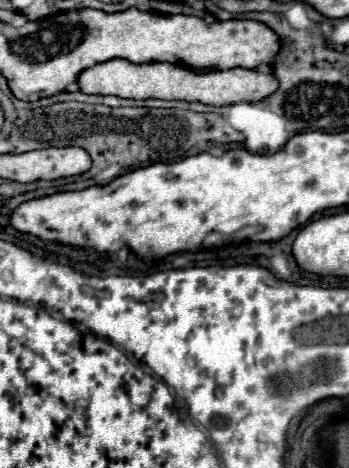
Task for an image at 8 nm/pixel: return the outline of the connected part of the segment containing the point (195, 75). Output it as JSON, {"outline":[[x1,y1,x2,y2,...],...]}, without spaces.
{"outline":[[108,60,84,70,78,76,80,90,84,94,114,94,120,98,162,98,162,100,186,100,186,102,202,102,210,106,228,106,238,102,260,102,274,94,280,86,278,78,268,72,248,70,248,68,230,68,230,70,210,70,196,72,182,64,170,62,148,62,148,64,132,64,128,60]]}

